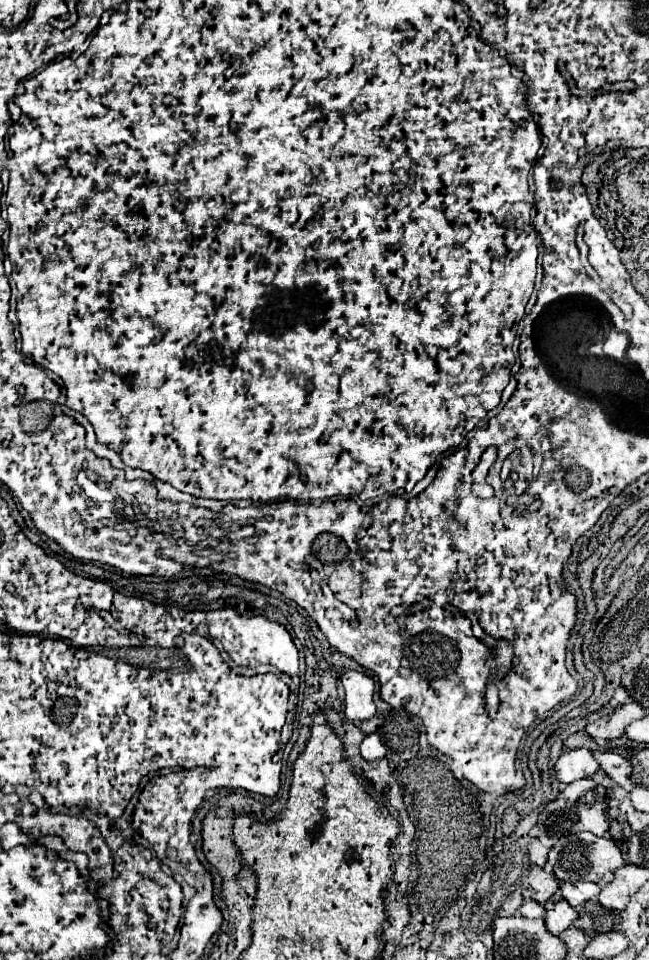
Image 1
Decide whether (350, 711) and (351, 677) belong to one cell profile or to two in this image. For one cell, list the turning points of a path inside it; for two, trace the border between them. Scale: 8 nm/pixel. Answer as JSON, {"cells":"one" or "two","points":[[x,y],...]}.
{"cells":"one","points":[[353,693]]}

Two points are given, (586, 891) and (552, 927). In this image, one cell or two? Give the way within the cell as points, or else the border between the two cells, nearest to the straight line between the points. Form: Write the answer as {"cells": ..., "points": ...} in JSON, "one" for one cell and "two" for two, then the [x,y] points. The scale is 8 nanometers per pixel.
{"cells":"two","points":[[559,892],[569,902],[569,905],[572,905],[576,910],[578,910]]}

